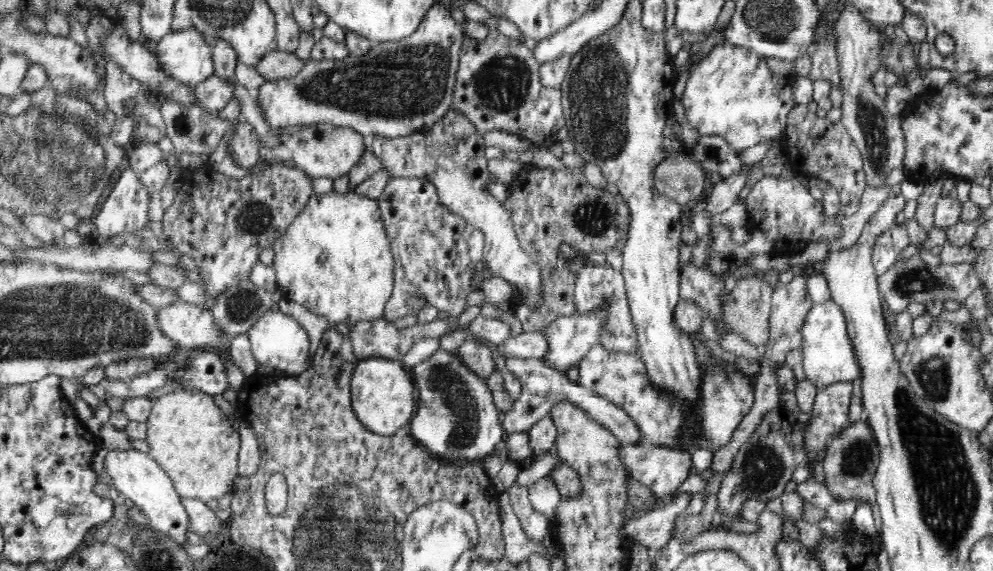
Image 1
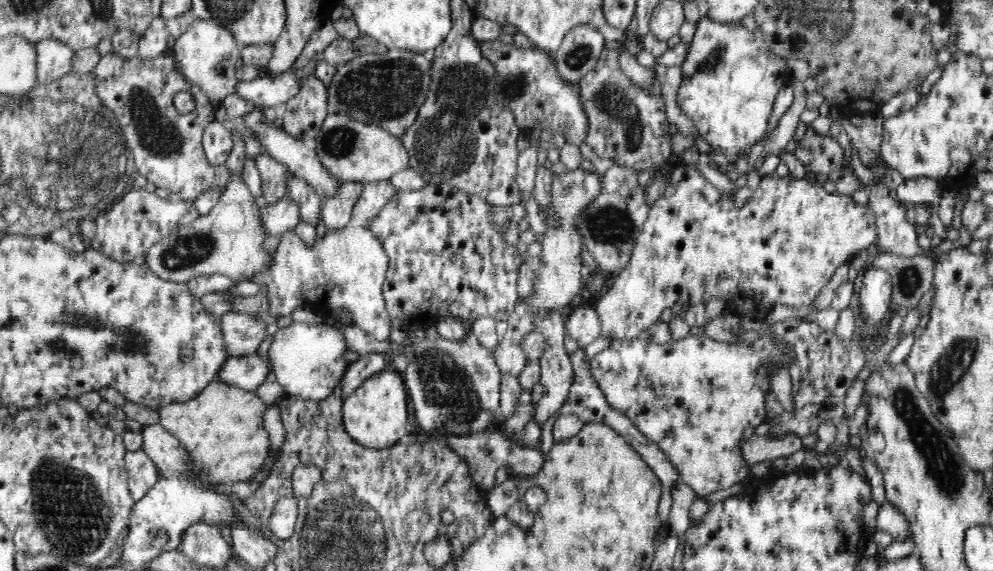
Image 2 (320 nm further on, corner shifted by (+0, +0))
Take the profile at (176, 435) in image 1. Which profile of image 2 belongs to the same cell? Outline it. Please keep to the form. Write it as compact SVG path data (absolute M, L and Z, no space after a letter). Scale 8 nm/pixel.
M214 380L192 400L160 408L159 423L189 452L188 462L196 475L216 485L244 482L257 473L271 450L263 423L269 407L262 399L256 391Z

